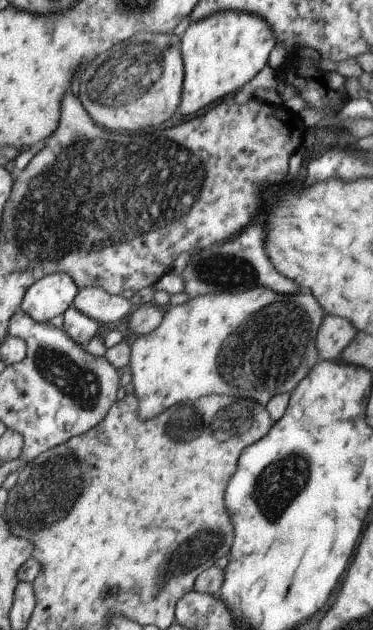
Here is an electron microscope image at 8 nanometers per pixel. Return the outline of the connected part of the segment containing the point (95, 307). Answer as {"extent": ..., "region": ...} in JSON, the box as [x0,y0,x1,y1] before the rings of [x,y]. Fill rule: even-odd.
{"extent":[74,287,135,322],"region":[[[83,287],[74,298],[77,310],[97,322],[119,322],[134,310],[135,306],[123,295],[112,295],[101,287]]]}

